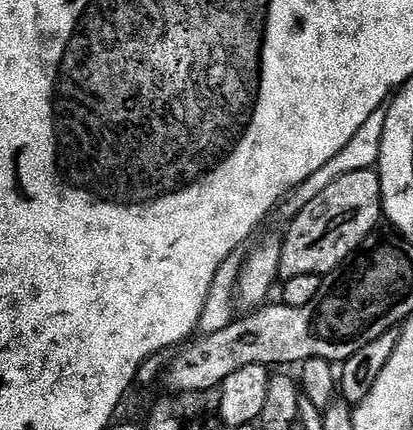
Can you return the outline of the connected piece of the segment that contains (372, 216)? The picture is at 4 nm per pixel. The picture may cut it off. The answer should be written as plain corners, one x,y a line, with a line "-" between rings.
377,169
348,172
340,176
334,184
329,184
330,190
344,190
338,194
344,196
330,196
330,206
334,200
340,200
340,206
348,206
344,214
332,224
332,228
326,232
324,240
318,242
314,248
308,246
296,246
294,250
282,249
282,269
280,271
283,279
298,276
312,276
313,274
329,276
333,270
338,270
358,249
362,241
373,232
384,218
382,182
378,179

